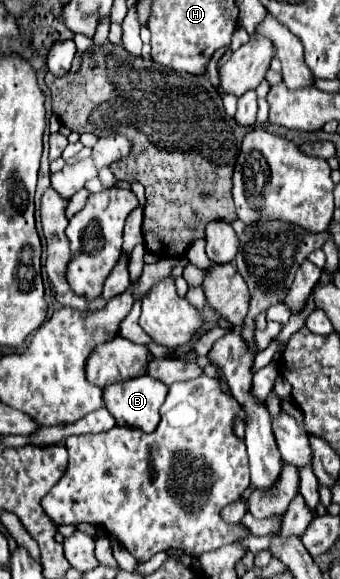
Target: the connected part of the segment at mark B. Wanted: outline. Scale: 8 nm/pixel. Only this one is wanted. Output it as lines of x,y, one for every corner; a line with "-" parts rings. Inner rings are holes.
149,374
137,376
137,380
127,380
125,384
111,384
103,390
103,400
107,410
117,418
117,426
131,426
143,432
153,432
159,424
159,408
165,402
167,386
153,380

